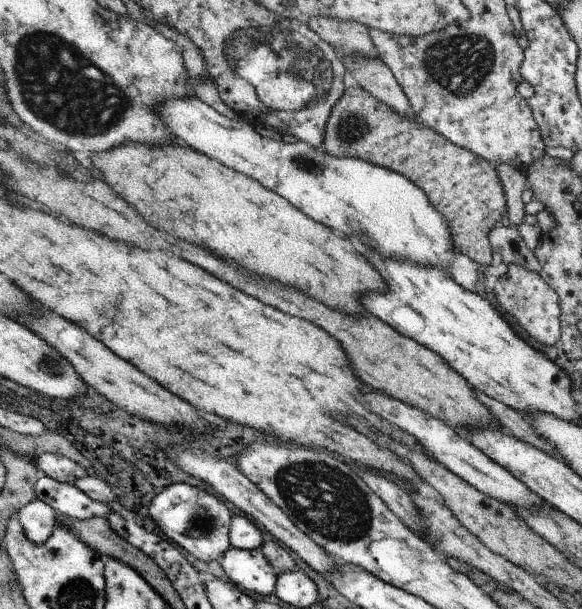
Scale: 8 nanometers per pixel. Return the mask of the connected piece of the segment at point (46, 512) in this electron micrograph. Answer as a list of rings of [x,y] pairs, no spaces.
[[[38,498],[25,504],[17,512],[26,538],[36,544],[42,544],[48,540],[57,527],[58,516],[58,512],[52,506]]]

